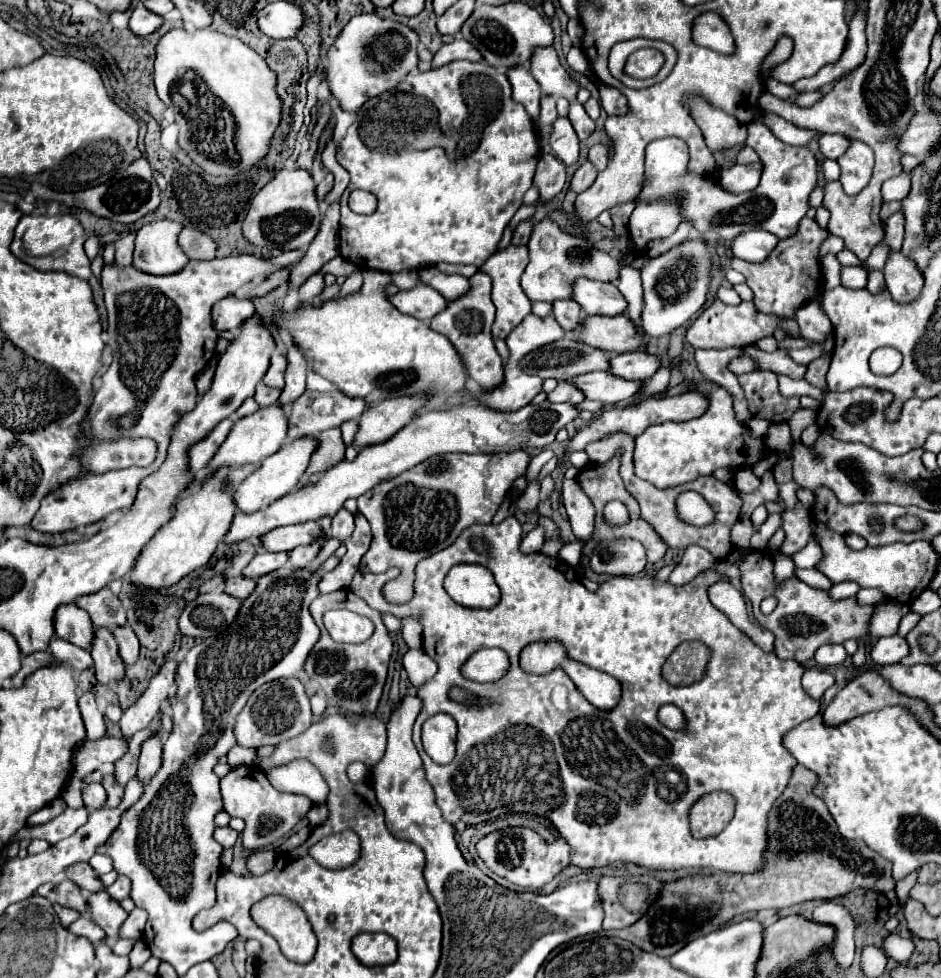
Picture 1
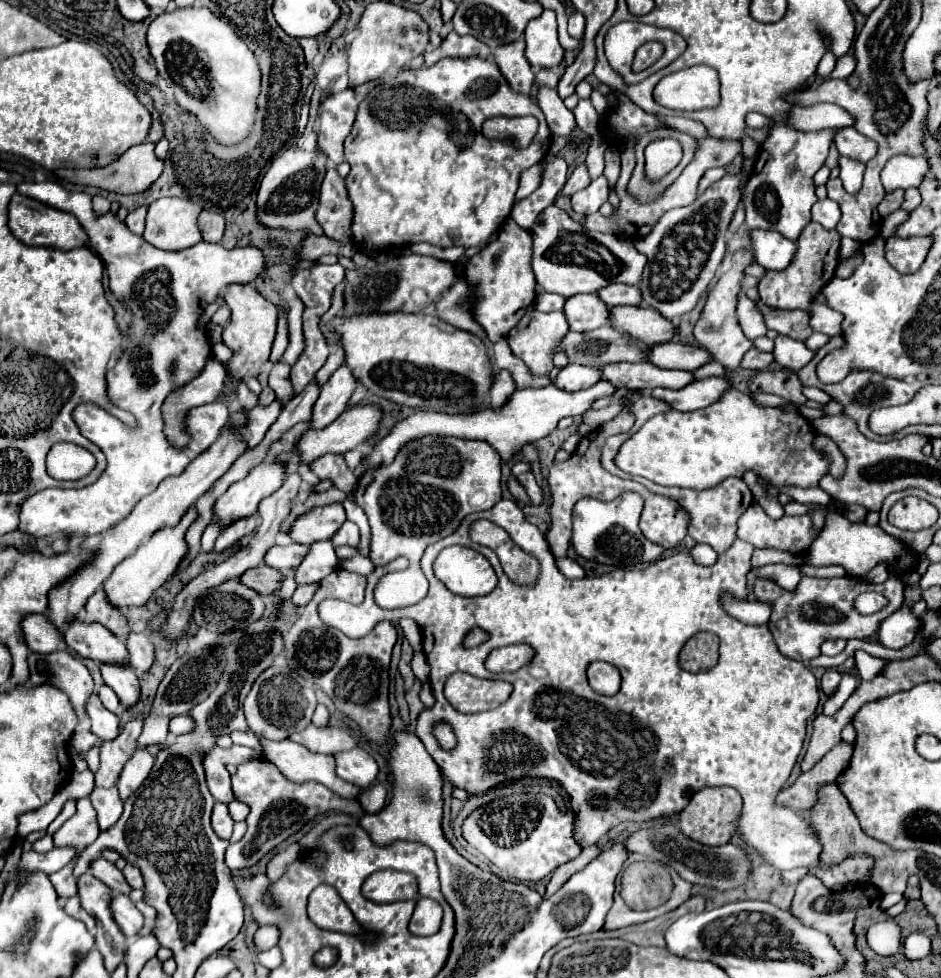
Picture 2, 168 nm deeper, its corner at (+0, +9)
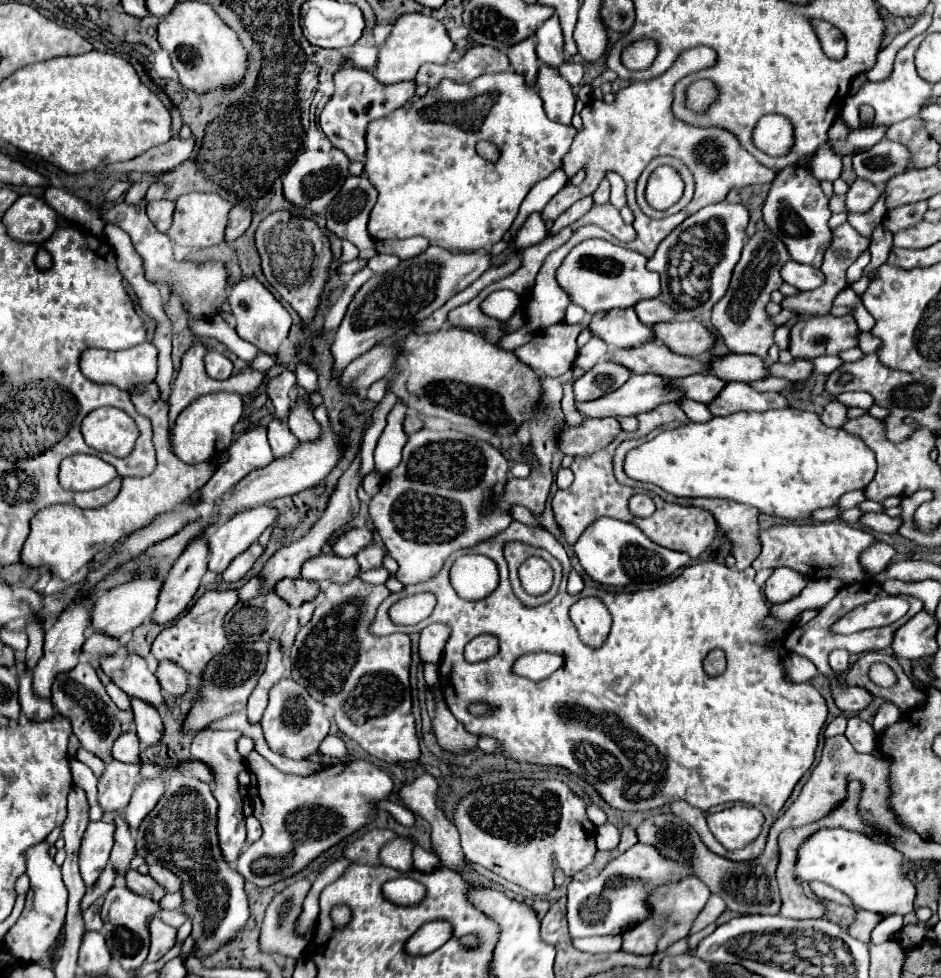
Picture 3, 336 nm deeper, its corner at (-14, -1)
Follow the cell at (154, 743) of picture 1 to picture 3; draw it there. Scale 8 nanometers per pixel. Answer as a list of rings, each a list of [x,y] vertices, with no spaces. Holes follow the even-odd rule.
[[[148,778],[138,784],[136,792],[130,798],[130,804],[126,806],[126,822],[130,824],[132,830],[136,830],[144,816],[156,806],[162,792],[164,792],[162,778]]]

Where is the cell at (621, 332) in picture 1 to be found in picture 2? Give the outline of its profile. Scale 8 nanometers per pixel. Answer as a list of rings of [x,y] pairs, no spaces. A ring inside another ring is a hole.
[[[648,306],[612,308],[612,326],[626,334],[632,334],[646,346],[658,346],[670,342],[678,334],[678,328],[668,318],[664,318],[658,310]]]

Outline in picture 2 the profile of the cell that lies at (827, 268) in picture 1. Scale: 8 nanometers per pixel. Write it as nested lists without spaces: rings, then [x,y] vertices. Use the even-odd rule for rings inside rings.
[[[830,198],[826,200],[818,200],[812,206],[812,220],[826,226],[826,228],[834,228],[840,220],[840,208],[836,202],[832,202]]]

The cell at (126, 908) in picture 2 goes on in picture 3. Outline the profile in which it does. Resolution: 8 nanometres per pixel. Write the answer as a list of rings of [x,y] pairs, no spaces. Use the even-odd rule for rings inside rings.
[[[152,916],[150,918],[150,954],[148,954],[148,960],[150,962],[160,960],[174,946],[174,940],[176,940],[176,928],[170,928],[158,916]]]

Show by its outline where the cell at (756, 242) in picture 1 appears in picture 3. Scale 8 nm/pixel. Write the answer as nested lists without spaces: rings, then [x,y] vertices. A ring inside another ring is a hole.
[[[788,260],[782,266],[782,280],[796,286],[798,290],[814,290],[824,282],[824,274],[814,266],[806,266],[806,264]]]

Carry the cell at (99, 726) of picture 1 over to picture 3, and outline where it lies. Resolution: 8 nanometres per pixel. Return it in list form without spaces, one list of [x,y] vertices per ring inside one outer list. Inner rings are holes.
[[[134,730],[118,736],[112,748],[112,756],[120,762],[138,762],[140,760],[140,742]]]

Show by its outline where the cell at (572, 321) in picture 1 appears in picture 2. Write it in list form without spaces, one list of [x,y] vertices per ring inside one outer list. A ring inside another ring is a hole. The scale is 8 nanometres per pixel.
[[[576,294],[566,300],[564,314],[570,322],[570,330],[590,332],[610,324],[610,308],[598,298],[598,294]]]

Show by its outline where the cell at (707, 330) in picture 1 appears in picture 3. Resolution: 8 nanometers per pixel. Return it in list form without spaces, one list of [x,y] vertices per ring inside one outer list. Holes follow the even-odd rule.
[[[826,314],[796,320],[796,324],[790,328],[790,352],[792,356],[796,356],[796,360],[838,354],[856,346],[856,334],[858,326],[850,314],[840,318]]]

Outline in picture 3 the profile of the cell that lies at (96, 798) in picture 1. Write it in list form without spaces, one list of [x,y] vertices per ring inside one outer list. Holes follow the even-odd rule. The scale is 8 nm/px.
[[[116,816],[114,826],[116,826],[116,832],[114,832],[114,848],[112,848],[110,862],[116,866],[118,876],[124,876],[134,856],[134,838],[132,838],[130,826],[126,826],[124,816]]]

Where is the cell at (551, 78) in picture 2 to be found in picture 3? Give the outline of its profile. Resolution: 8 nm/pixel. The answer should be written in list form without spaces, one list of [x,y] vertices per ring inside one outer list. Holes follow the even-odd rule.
[[[566,62],[558,68],[560,76],[566,78],[570,84],[580,84],[584,76],[584,67],[582,64],[572,64],[572,62]]]

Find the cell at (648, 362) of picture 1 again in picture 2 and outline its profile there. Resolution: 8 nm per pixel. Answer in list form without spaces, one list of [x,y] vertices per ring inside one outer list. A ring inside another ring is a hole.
[[[666,342],[648,352],[648,360],[660,368],[696,370],[712,362],[712,354],[700,346],[688,346],[680,342]]]

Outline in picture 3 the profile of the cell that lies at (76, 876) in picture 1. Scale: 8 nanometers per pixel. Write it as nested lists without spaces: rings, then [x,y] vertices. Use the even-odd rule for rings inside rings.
[[[128,870],[124,878],[126,878],[126,884],[128,884],[128,888],[130,888],[132,892],[136,892],[136,894],[140,894],[140,896],[146,896],[146,898],[150,898],[150,900],[154,900],[154,902],[158,902],[158,900],[166,894],[164,888],[158,886],[150,876],[142,876],[142,874],[136,872],[136,870]]]

